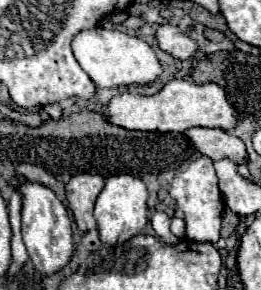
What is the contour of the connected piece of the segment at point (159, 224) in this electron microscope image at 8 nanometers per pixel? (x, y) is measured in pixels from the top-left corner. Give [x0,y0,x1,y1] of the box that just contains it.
[150,210,178,244]

